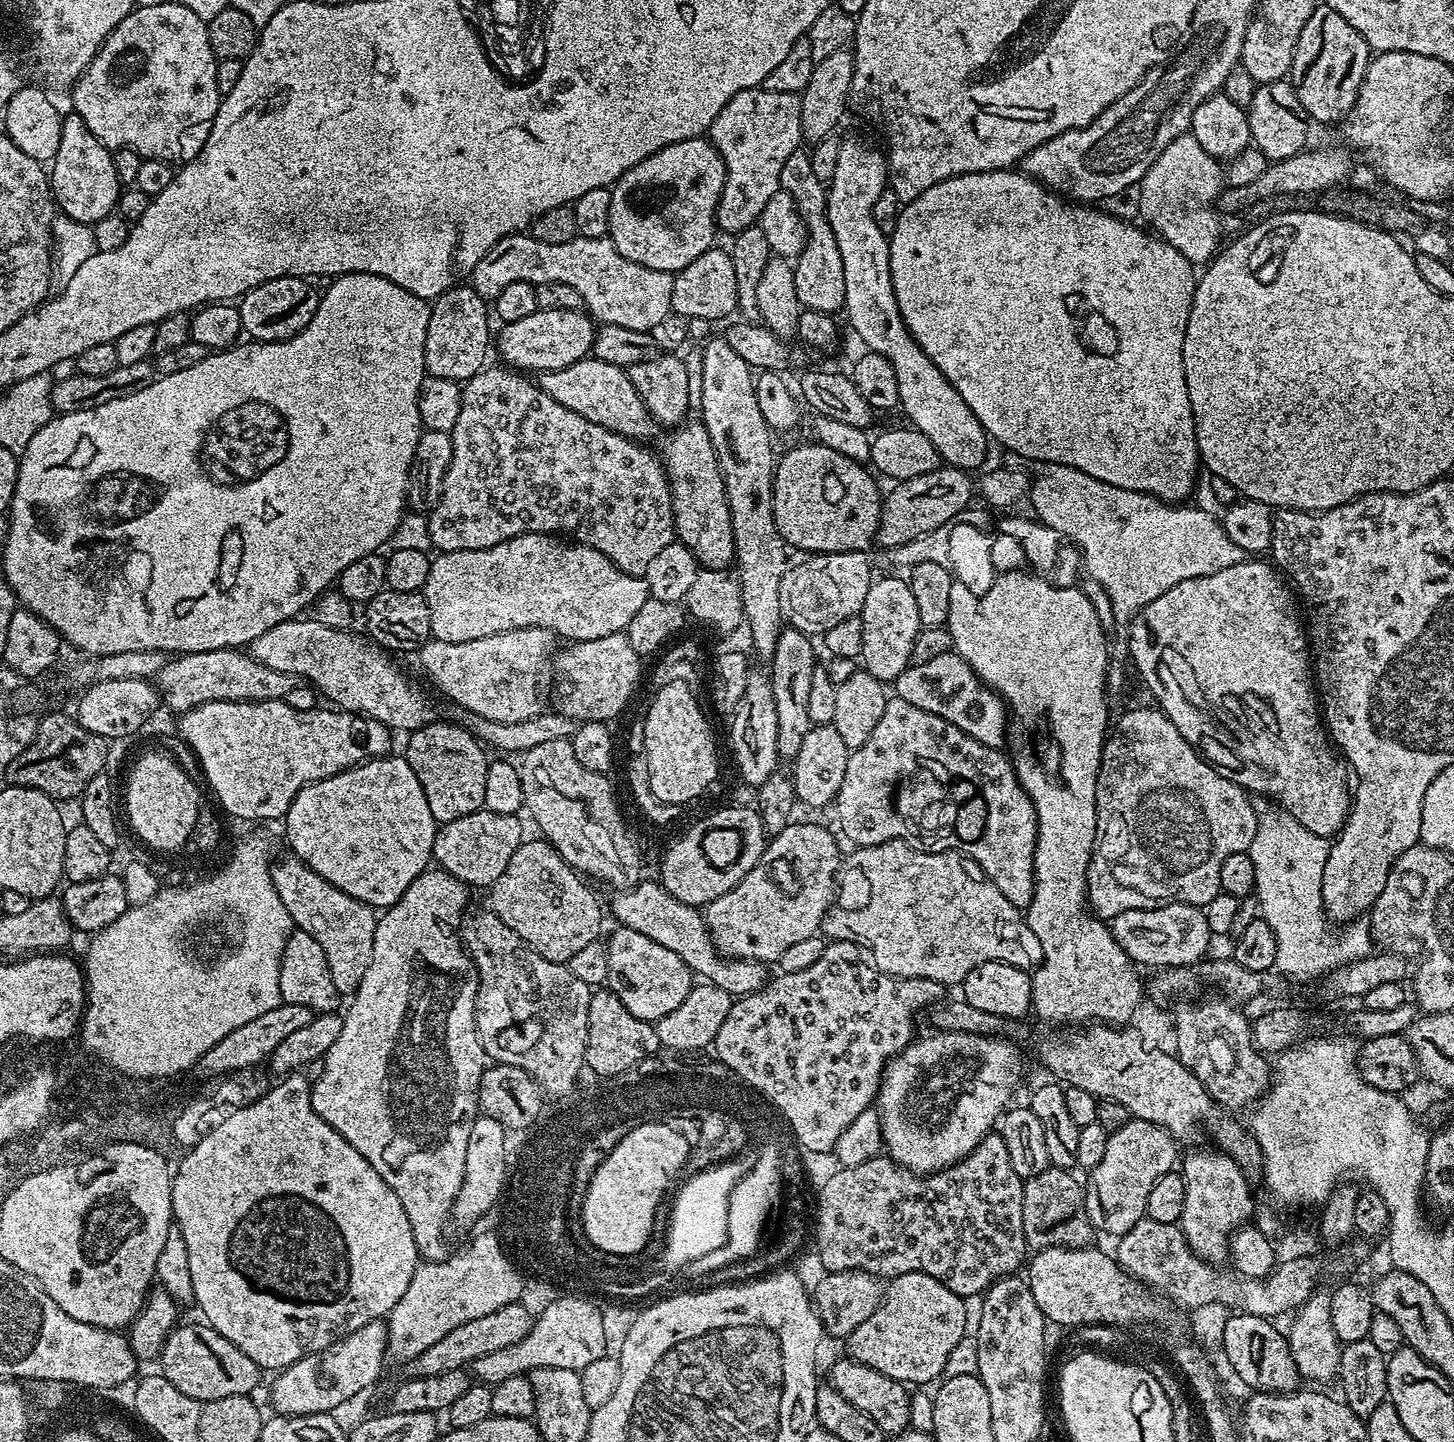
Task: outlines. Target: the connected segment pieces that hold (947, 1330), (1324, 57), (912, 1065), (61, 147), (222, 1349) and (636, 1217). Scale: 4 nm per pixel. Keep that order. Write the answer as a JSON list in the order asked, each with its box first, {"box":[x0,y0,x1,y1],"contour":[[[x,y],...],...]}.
[{"box":[846,1272,968,1386],"contour":[[[911,1272],[893,1276],[887,1281],[880,1305],[874,1310],[874,1314],[870,1314],[870,1318],[866,1318],[866,1322],[862,1322],[858,1330],[846,1337],[847,1355],[857,1364],[870,1366],[886,1374],[886,1378],[894,1378],[899,1384],[928,1386],[924,1384],[931,1380],[939,1381],[945,1375],[944,1367],[951,1362],[956,1347],[964,1340],[964,1331],[968,1328],[968,1308],[964,1304],[967,1304],[965,1297],[954,1294],[954,1290],[938,1282],[938,1278],[930,1278],[930,1274]]]},{"box":[1290,3,1370,124],"contour":[[[1317,3],[1314,14],[1310,14],[1302,34],[1298,34],[1298,46],[1294,46],[1294,58],[1290,83],[1302,102],[1305,113],[1320,124],[1343,121],[1358,98],[1358,90],[1368,69],[1370,49],[1368,43],[1338,14],[1324,3]]]},{"box":[878,1031,1024,1174],"contour":[[[937,1031],[936,1036],[928,1036],[925,1040],[913,1039],[907,1048],[901,1050],[888,1067],[884,1070],[884,1079],[880,1081],[880,1095],[878,1097],[878,1115],[880,1128],[884,1131],[884,1148],[887,1155],[895,1160],[901,1168],[909,1168],[917,1174],[929,1172],[941,1172],[952,1164],[957,1164],[962,1158],[966,1158],[982,1142],[984,1136],[989,1135],[997,1127],[998,1121],[1003,1117],[1006,1109],[1013,1103],[1012,1095],[1020,1084],[1020,1075],[1023,1074],[1024,1060],[1020,1057],[1018,1049],[1012,1045],[1011,1039],[1002,1036],[983,1036],[982,1034],[962,1034],[961,1032]]]},{"box":[50,114,122,226],"contour":[[[75,114],[64,116],[62,138],[58,142],[58,154],[50,162],[50,183],[54,204],[63,215],[74,222],[89,226],[117,211],[122,185],[114,170],[113,149],[107,148]]]},{"box":[158,1322,262,1402],"contour":[[[207,1322],[199,1323],[181,1323],[164,1340],[158,1357],[162,1375],[174,1382],[182,1394],[201,1402],[255,1393],[255,1388],[260,1384],[262,1369],[254,1362],[254,1358],[242,1354],[234,1342],[222,1338],[222,1334],[218,1334],[218,1330],[211,1328]]]},{"box":[582,1128,690,1258],"contour":[[[630,1128],[592,1173],[582,1209],[582,1223],[588,1241],[612,1258],[643,1253],[656,1224],[660,1199],[672,1176],[683,1170],[688,1151],[690,1145],[685,1139],[676,1137],[669,1128]]]}]

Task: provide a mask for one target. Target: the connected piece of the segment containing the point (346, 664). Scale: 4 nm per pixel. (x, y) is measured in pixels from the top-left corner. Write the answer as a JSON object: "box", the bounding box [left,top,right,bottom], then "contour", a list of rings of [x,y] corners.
{"box":[246,618,437,734],"contour":[[[293,618],[286,622],[278,622],[278,626],[270,626],[266,634],[258,634],[254,642],[246,645],[248,655],[252,656],[262,666],[270,666],[270,670],[282,670],[282,674],[295,676],[297,681],[316,689],[321,697],[324,696],[329,705],[346,712],[359,712],[361,716],[369,716],[382,722],[393,733],[411,734],[419,730],[423,724],[433,723],[437,719],[436,708],[432,700],[424,696],[420,688],[415,688],[404,677],[404,672],[395,664],[393,657],[371,639],[359,640],[351,636],[351,631],[343,628],[331,628],[314,618]]]}

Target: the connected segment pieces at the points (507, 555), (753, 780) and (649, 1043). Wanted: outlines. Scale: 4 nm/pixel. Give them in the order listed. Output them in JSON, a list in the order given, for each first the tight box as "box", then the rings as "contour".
[{"box":[423,532,646,642],"contour":[[[535,532],[534,534],[522,534],[518,538],[510,538],[506,542],[498,542],[498,546],[490,546],[486,550],[462,550],[461,552],[441,552],[433,559],[430,566],[430,578],[426,578],[426,586],[423,593],[426,598],[426,606],[430,606],[430,626],[432,627],[432,639],[441,640],[442,642],[474,642],[474,638],[486,638],[494,634],[502,634],[506,630],[518,630],[519,628],[549,628],[551,632],[555,632],[557,637],[563,638],[565,641],[575,642],[578,640],[593,640],[594,638],[606,638],[615,632],[624,632],[627,629],[630,618],[634,618],[634,614],[638,614],[638,609],[642,607],[642,602],[646,598],[645,581],[643,576],[631,576],[622,570],[618,570],[618,566],[614,566],[614,562],[610,562],[610,558],[606,558],[606,554],[602,554],[598,550],[594,550],[590,546],[579,542],[571,542],[572,544],[563,544],[563,539],[557,538],[555,535],[546,532]]]},{"box":[728,671,781,789],"contour":[[[749,671],[746,678],[746,694],[742,694],[742,702],[738,702],[736,713],[730,717],[732,729],[728,732],[728,740],[732,743],[732,760],[740,771],[739,779],[750,787],[760,789],[762,782],[770,778],[770,774],[778,771],[781,763],[778,754],[778,717],[774,706],[774,690],[767,671]]]},{"box":[584,991,662,1078],"contour":[[[593,991],[586,1022],[584,1063],[589,1073],[597,1072],[597,1077],[607,1078],[631,1073],[637,1064],[661,1051],[662,1045],[655,1027],[649,1021],[634,1018],[634,1014],[630,1014],[630,1010],[622,1006],[622,1002],[613,992]]]}]

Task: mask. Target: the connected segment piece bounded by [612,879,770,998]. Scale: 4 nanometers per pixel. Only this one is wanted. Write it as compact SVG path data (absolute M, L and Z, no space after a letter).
M645 879L632 888L617 891L612 900L612 912L616 915L616 924L638 930L638 934L646 934L646 938L654 938L658 946L666 946L666 950L674 950L682 962L697 977L707 983L726 990L732 997L749 996L758 992L769 979L765 965L758 960L734 960L720 955L712 944L712 936L708 925L704 923L703 911L695 904L678 902L655 879Z

